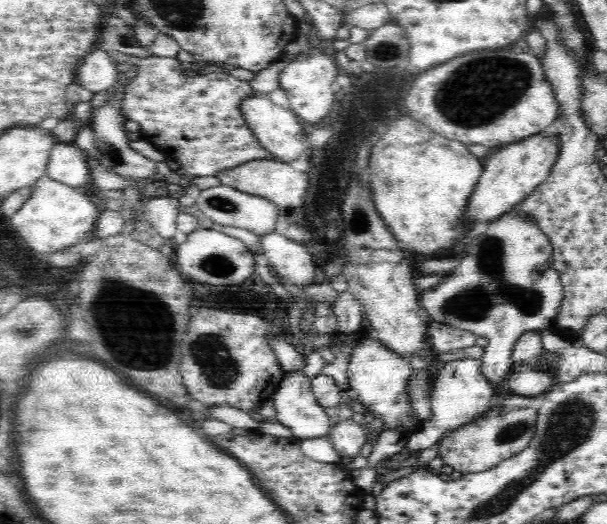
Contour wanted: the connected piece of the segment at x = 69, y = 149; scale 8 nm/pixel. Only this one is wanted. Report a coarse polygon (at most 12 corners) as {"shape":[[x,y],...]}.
{"shape":[[57,143],[45,176],[73,188],[91,180],[87,153]]}

